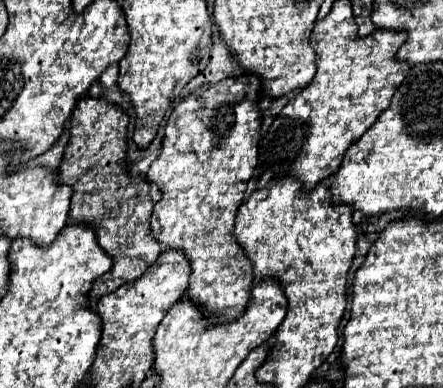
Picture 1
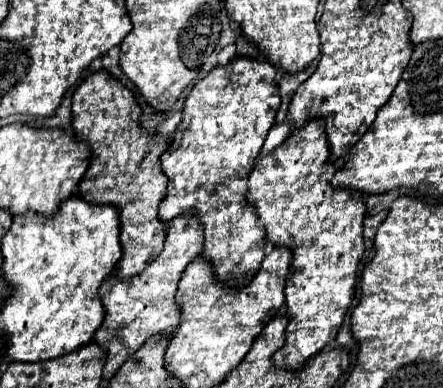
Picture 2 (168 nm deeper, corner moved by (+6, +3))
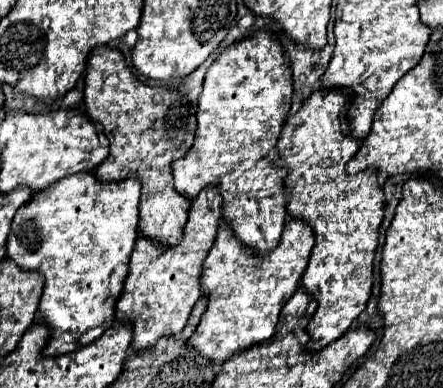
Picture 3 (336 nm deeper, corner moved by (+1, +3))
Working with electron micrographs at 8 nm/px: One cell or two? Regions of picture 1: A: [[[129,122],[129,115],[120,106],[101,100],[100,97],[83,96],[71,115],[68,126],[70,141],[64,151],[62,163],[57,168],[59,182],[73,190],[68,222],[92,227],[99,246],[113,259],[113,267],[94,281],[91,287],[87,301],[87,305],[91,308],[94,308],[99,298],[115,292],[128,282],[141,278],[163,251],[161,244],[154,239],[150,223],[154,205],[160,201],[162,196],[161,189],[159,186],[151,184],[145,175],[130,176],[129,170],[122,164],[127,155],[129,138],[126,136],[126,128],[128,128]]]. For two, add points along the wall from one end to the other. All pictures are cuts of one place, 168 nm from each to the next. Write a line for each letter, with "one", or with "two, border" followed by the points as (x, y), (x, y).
A: one

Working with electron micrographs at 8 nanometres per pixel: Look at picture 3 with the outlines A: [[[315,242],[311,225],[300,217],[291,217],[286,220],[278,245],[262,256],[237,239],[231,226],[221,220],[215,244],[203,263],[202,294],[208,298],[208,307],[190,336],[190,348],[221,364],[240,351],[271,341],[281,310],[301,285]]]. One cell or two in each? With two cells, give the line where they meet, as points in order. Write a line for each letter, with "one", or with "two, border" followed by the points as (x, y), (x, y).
A: one

